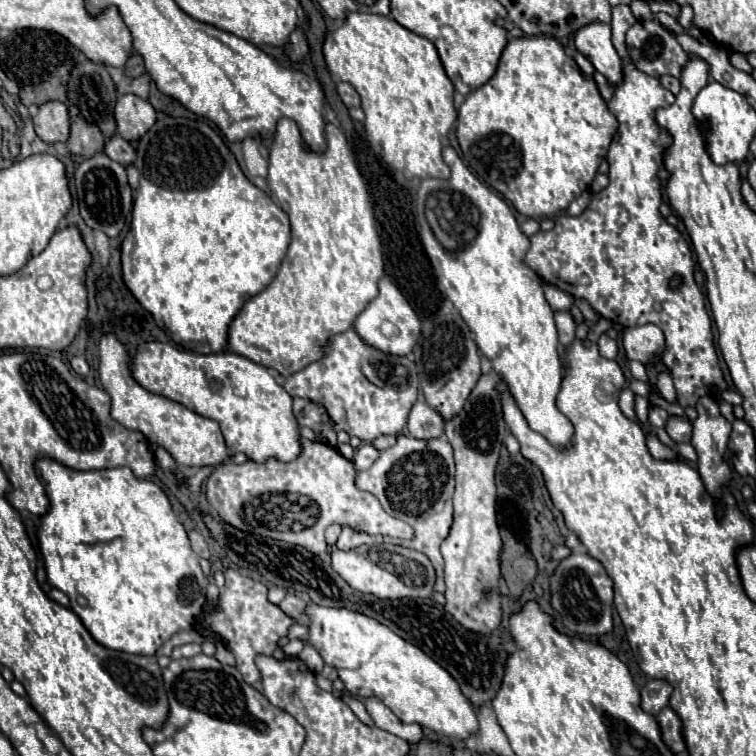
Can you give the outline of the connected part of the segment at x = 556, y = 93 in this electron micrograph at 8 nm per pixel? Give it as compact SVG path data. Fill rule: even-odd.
M545 35L511 39L503 49L497 73L465 97L457 115L457 141L469 169L479 181L499 191L521 215L533 219L567 209L577 195L589 189L615 133L617 119L601 99L597 83L581 73L553 37Z

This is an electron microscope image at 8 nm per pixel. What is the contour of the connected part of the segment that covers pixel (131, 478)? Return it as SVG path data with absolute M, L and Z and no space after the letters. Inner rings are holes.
M39 457L35 469L49 497L49 511L37 527L47 579L53 587L69 595L71 609L93 639L109 649L153 655L171 635L189 629L205 603L207 579L161 487L149 479L137 479L129 467L77 471L55 459Z

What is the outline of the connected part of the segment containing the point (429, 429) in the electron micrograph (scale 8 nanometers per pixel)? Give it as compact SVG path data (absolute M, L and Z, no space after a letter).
M417 401L409 413L407 429L417 439L433 439L439 437L443 431L443 417L427 403Z

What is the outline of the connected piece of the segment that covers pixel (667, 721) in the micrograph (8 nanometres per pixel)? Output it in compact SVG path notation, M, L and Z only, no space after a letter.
M665 707L665 709L657 715L657 721L659 721L659 729L661 729L663 743L665 743L673 753L685 751L685 741L683 741L683 737L681 737L681 721L679 721L677 713L675 713L671 707Z

